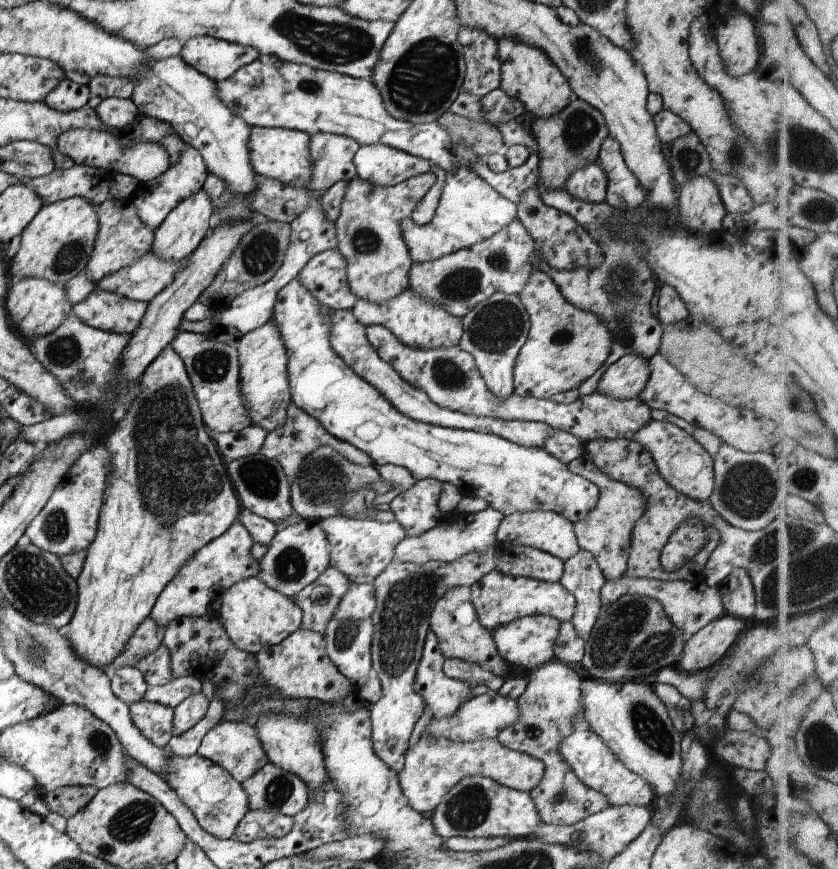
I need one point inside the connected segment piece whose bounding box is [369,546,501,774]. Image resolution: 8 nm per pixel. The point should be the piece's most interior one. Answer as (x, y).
(406, 593)

